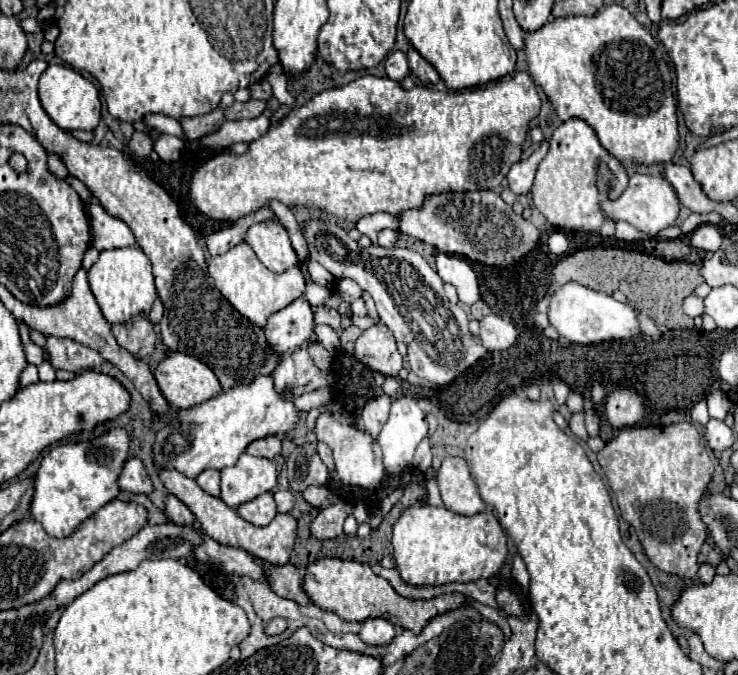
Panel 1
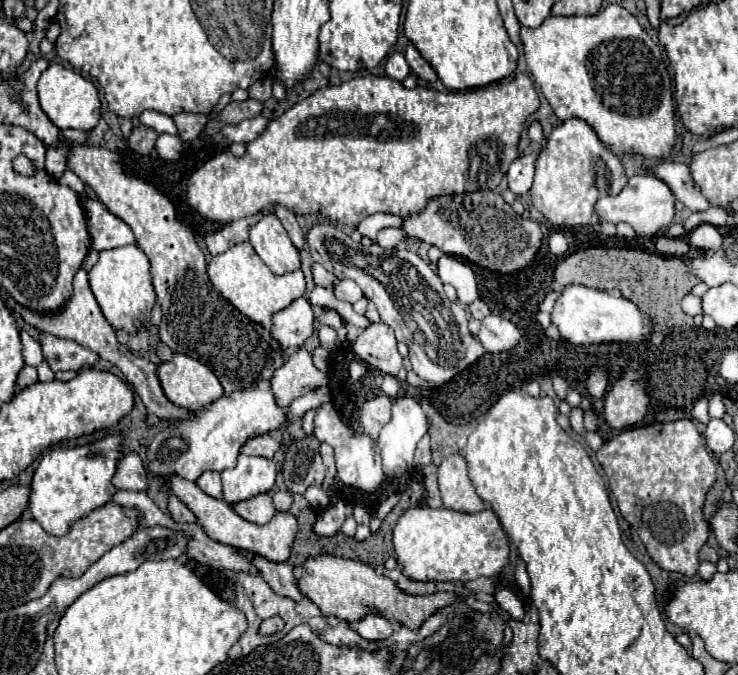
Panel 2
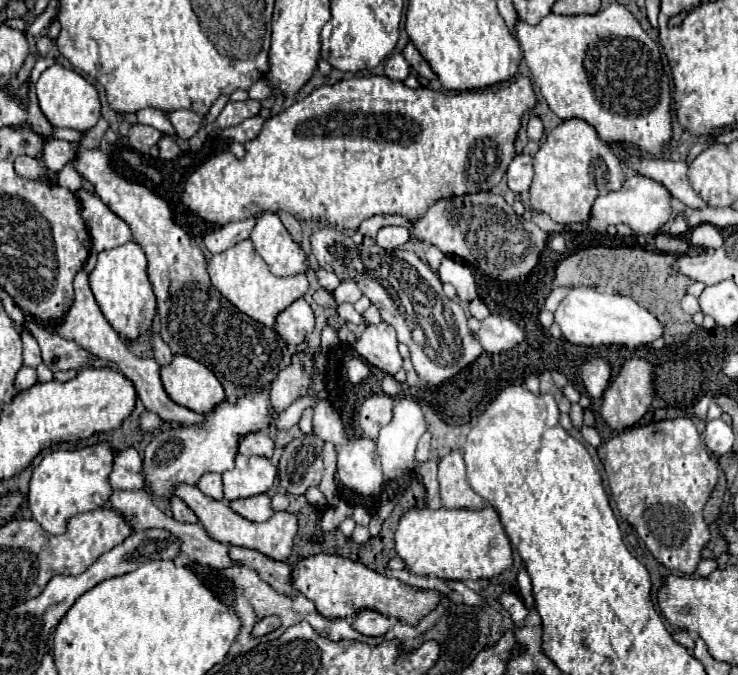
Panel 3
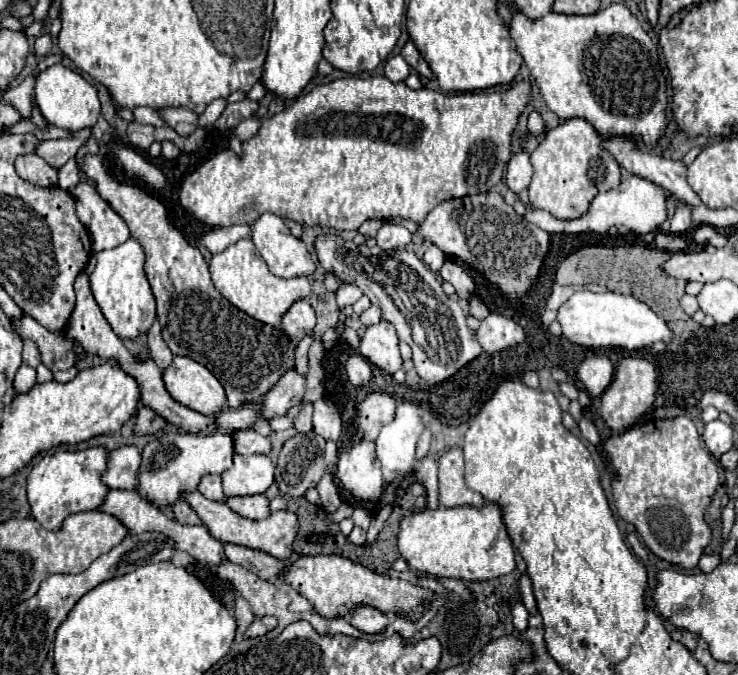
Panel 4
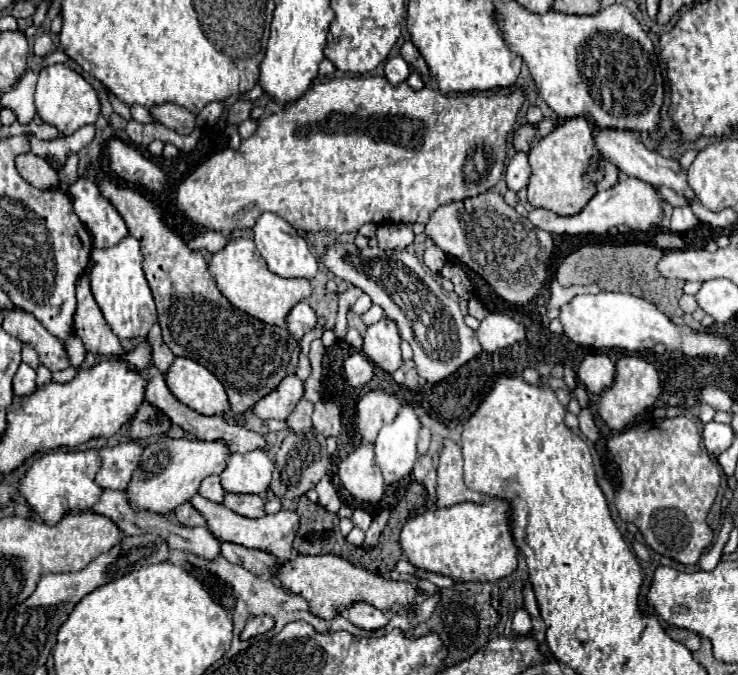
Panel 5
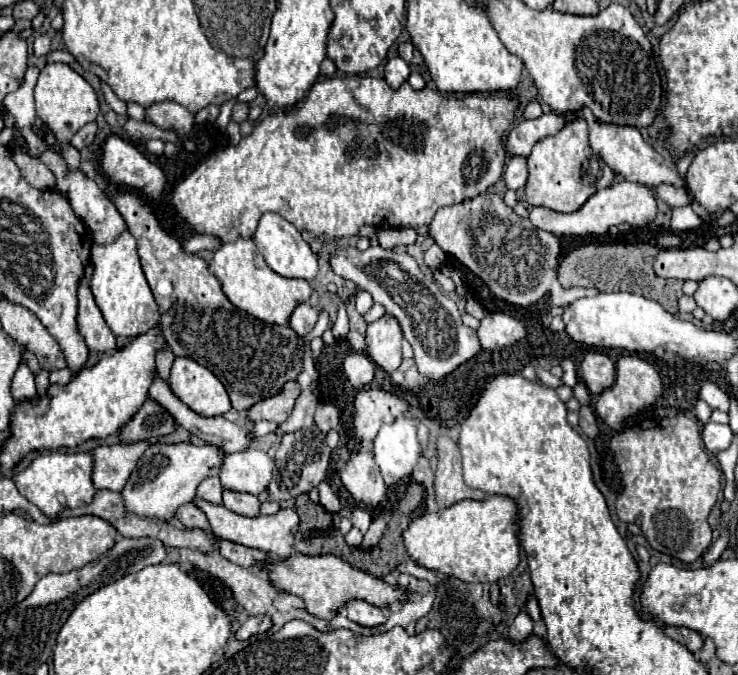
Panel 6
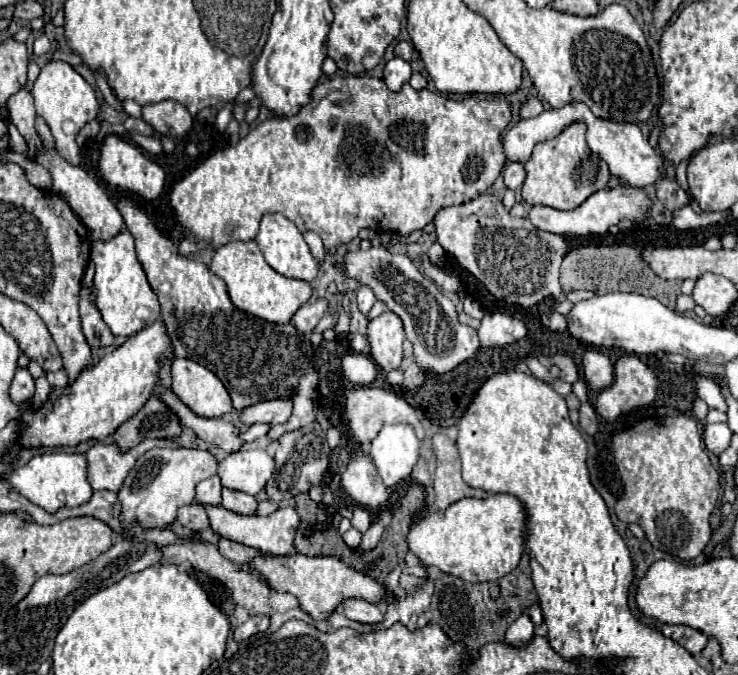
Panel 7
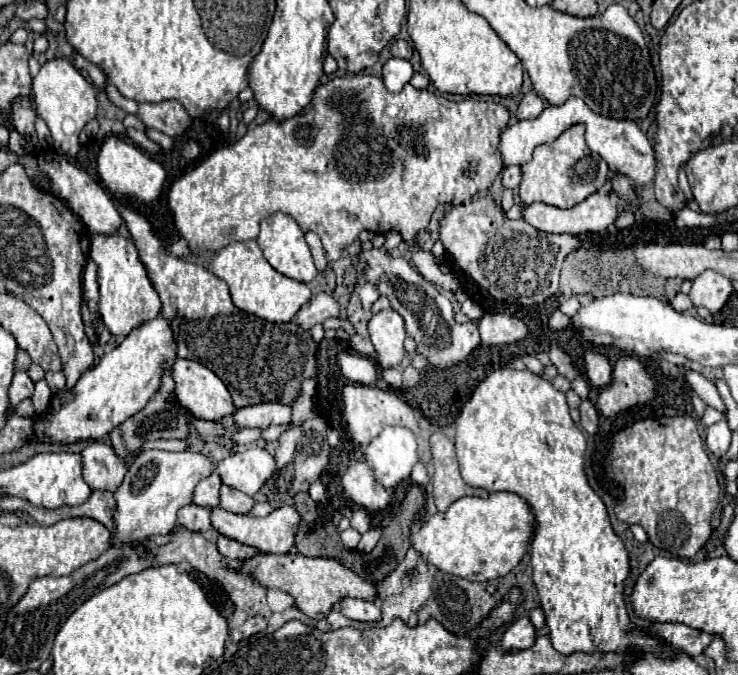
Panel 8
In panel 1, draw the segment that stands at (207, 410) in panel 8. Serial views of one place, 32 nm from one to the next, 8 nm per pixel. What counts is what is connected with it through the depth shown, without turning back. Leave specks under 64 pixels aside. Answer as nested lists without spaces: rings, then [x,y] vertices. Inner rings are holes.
[[[174,352],[172,356],[164,358],[154,376],[164,398],[174,408],[192,408],[222,392],[214,372],[200,360],[182,352]]]

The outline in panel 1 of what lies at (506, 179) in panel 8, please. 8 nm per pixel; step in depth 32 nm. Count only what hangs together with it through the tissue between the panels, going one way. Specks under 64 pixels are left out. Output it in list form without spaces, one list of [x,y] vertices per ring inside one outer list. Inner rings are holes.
[[[546,138],[532,156],[528,156],[528,158],[512,164],[512,168],[510,168],[510,172],[508,172],[506,178],[508,178],[508,186],[510,186],[510,190],[514,194],[528,194],[530,192],[532,182],[534,182],[536,166],[542,160],[542,156],[548,152],[548,148],[541,148],[541,146],[549,148],[549,139]]]

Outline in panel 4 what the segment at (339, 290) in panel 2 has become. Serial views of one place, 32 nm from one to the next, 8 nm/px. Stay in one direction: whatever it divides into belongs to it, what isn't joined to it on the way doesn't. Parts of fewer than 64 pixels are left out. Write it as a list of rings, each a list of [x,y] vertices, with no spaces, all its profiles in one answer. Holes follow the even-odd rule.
[[[344,284],[342,288],[338,288],[336,300],[338,300],[340,310],[344,310],[346,306],[352,306],[360,296],[362,296],[362,290],[356,284]]]

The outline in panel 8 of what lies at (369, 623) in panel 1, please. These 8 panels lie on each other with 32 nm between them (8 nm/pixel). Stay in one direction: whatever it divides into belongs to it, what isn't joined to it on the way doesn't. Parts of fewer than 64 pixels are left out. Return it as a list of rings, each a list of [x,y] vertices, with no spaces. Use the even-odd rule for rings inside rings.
[[[346,596],[344,600],[338,602],[338,608],[344,616],[348,616],[352,620],[362,620],[362,622],[380,620],[380,608],[370,600],[360,600],[360,598]]]

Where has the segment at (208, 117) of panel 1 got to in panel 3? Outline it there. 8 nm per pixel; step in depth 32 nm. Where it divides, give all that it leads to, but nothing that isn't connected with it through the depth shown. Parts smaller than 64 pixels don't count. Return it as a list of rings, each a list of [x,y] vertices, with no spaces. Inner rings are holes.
[[[172,110],[172,112],[166,112],[168,120],[172,122],[176,134],[184,140],[192,138],[196,134],[196,130],[200,128],[200,122],[202,122],[202,116],[192,112],[192,110]]]

